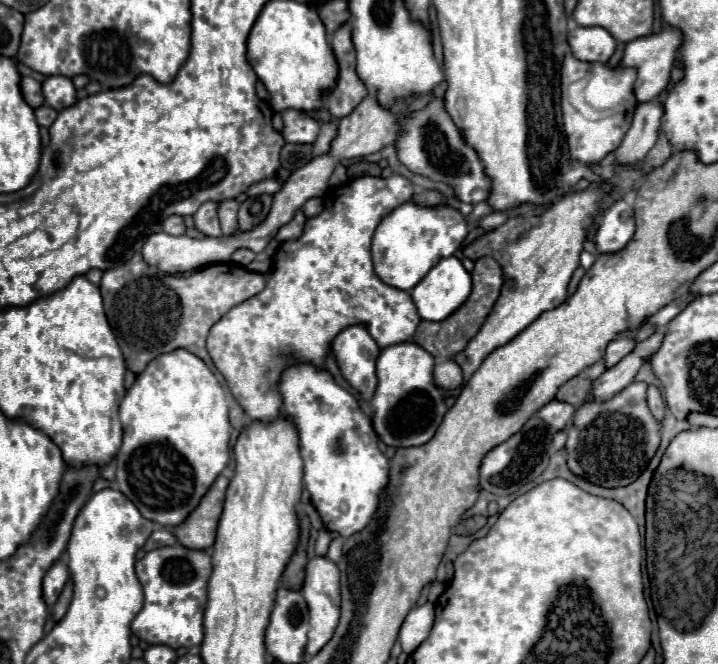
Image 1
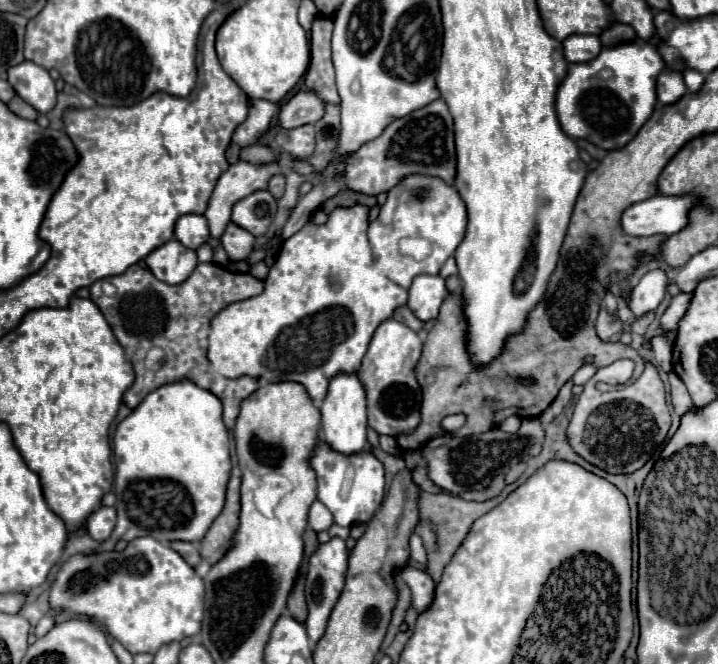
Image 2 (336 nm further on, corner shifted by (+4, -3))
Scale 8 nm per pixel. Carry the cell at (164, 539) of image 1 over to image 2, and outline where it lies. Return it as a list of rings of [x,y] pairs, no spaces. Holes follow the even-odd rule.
[[[174,541],[174,543],[170,543],[170,547],[172,547],[176,553],[180,553],[180,557],[184,557],[184,561],[186,561],[188,565],[192,565],[192,567],[196,567],[196,565],[202,561],[202,557],[200,557],[200,549],[198,549],[196,543]]]

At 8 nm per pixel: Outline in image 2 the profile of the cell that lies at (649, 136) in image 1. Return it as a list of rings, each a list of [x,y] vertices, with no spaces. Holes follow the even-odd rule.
[[[664,69],[658,77],[658,101],[668,105],[672,101],[678,101],[686,93],[686,83],[680,71],[676,69]]]

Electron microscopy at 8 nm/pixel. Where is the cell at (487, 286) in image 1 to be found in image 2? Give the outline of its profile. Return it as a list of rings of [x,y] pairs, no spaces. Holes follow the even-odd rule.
[[[402,305],[402,307],[398,307],[398,309],[394,311],[394,319],[400,321],[400,323],[404,323],[404,325],[408,325],[408,327],[414,329],[414,331],[420,331],[422,325],[424,325],[420,319],[414,317],[414,313],[412,313],[406,305]]]

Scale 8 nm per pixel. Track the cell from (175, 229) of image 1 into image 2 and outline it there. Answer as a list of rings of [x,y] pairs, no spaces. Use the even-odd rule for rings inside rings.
[[[184,215],[178,219],[176,223],[176,231],[174,231],[176,239],[188,247],[188,249],[198,249],[202,247],[208,237],[210,237],[210,231],[208,231],[208,221],[204,215]]]

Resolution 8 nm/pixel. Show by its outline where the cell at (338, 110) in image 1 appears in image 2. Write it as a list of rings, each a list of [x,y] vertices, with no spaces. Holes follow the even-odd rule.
[[[308,89],[298,91],[278,113],[278,125],[282,129],[294,129],[300,125],[316,123],[324,115],[324,103]]]

